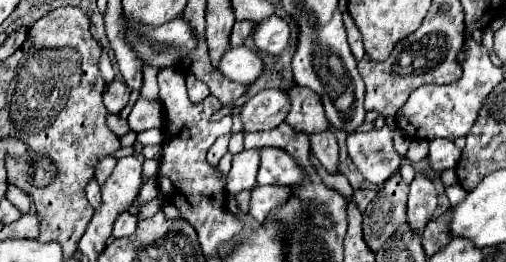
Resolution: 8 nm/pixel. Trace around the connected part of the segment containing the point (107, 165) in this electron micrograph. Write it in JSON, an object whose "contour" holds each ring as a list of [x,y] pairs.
{"contour":[[[112,156],[105,157],[96,167],[95,177],[100,186],[102,186],[111,175],[117,163],[117,159]]]}

